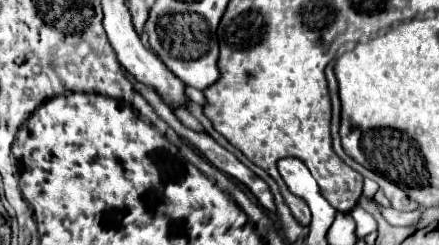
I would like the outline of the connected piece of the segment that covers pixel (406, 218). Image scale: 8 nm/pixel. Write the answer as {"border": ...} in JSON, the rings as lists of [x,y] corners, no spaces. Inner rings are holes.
{"border":[[[380,203],[378,205],[378,211],[380,215],[390,223],[390,225],[412,225],[420,219],[420,211],[410,211],[410,213],[402,213],[402,211],[396,211],[392,207],[382,207]]]}

